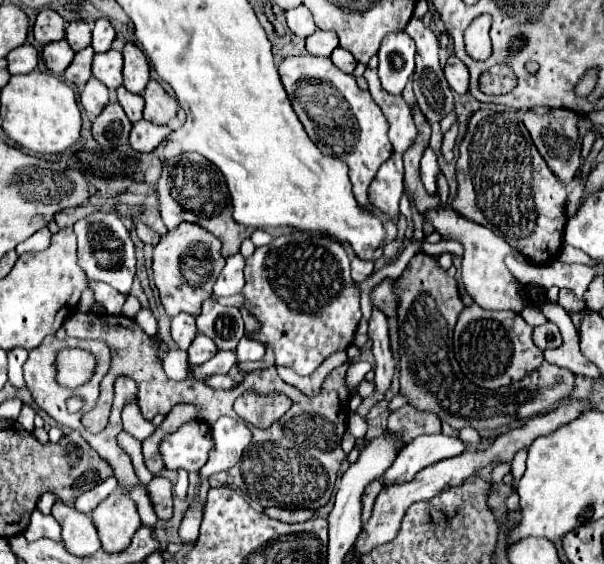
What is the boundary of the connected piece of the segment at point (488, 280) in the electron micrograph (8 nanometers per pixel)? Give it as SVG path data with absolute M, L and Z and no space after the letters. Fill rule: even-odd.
M451 207L447 209L435 209L427 213L427 221L435 225L435 229L443 235L443 239L455 239L461 241L465 247L465 265L461 267L461 281L465 285L465 291L473 297L473 301L483 309L511 309L515 313L521 313L527 305L523 299L523 287L515 281L515 277L507 271L503 257L507 253L515 253L519 261L525 263L523 255L519 255L511 245L505 243L505 239L497 237L491 229L475 225L467 221L465 217L457 215Z

